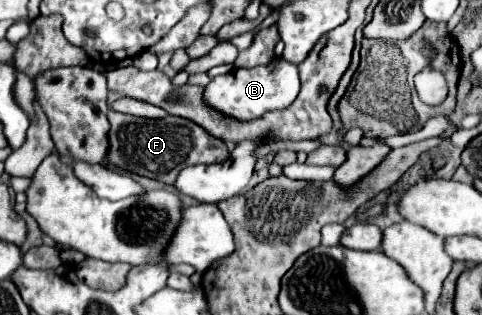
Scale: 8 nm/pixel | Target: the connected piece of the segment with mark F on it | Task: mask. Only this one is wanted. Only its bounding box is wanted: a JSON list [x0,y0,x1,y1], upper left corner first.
[108,110,228,184]

